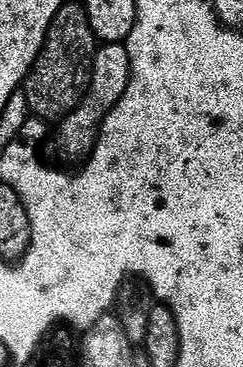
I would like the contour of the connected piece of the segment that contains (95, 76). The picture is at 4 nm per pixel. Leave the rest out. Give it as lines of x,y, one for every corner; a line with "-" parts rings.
102,44
94,54
94,70
90,74
90,87
86,96
76,106
76,110
62,119
57,125
58,148
66,156
79,162
85,161
98,144
98,135
102,133
102,123
108,114
124,98
130,81
130,59
125,44

